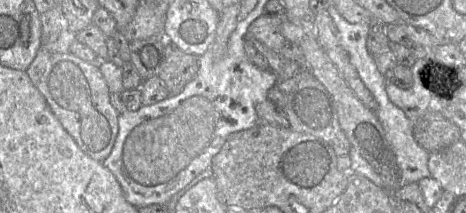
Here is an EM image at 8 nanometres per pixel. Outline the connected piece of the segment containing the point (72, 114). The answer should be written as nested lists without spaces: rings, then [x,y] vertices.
[[[41,48],[26,73],[78,147],[92,159],[103,162],[115,144],[120,114],[111,104],[111,92],[98,63],[89,63],[72,53]]]

